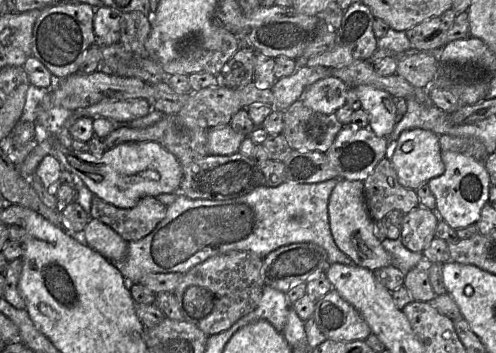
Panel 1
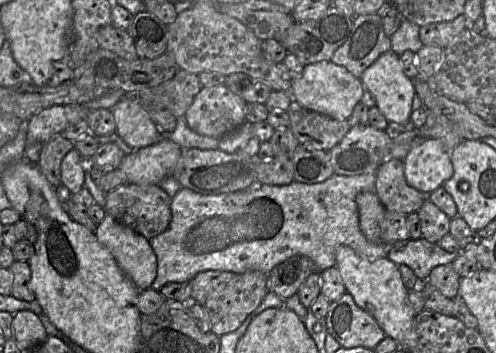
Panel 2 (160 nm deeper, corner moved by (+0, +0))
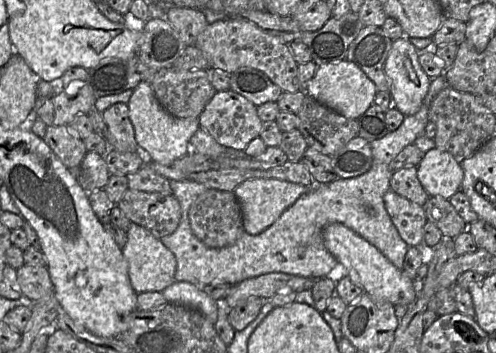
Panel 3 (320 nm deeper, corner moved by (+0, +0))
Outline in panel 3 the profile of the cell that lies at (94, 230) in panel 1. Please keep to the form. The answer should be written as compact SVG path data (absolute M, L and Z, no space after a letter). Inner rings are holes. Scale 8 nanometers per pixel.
M131 223L122 252L127 260L130 282L136 293L163 292L175 282L177 263L174 254L147 229Z

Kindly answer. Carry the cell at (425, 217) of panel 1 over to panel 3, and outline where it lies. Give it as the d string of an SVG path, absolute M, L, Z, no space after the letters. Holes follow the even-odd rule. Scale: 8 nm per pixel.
M430 197L423 208L427 221L433 223L444 237L455 238L467 230L468 224L459 216L449 200Z

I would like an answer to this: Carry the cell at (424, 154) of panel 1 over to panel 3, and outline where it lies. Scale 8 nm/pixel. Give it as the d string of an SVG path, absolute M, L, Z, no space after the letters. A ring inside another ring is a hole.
M436 147L424 153L417 165L417 177L430 197L448 200L460 191L464 172L451 154Z

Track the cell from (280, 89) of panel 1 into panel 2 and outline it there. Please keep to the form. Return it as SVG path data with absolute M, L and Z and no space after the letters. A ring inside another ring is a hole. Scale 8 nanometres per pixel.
M390 50L382 54L359 78L373 94L376 107L390 123L408 123L416 96L414 80L403 72L400 56Z

